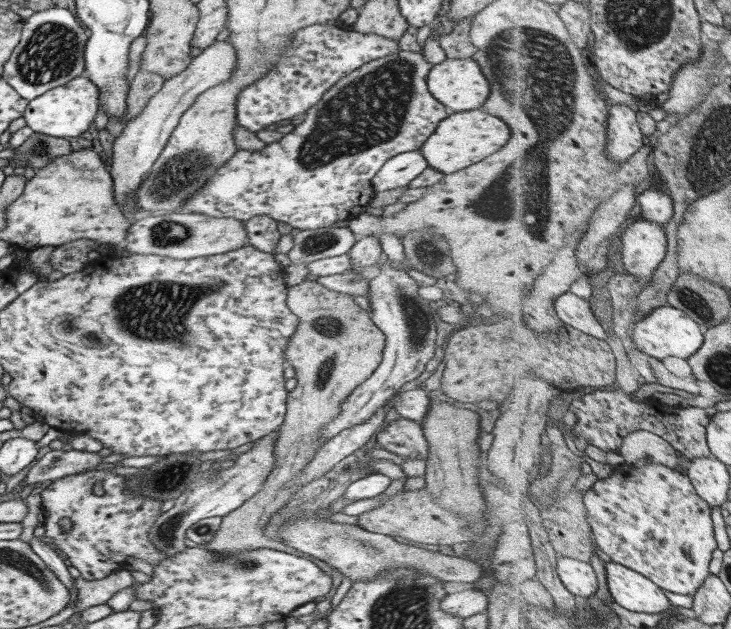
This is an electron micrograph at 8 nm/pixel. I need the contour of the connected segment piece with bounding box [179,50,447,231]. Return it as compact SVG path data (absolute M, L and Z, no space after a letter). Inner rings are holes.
M407 50L395 51L361 65L329 87L320 100L306 110L304 120L277 142L265 143L261 151L237 149L229 161L209 176L205 186L185 199L179 212L215 218L233 217L241 222L265 215L299 231L331 227L339 220L355 218L369 205L375 193L371 178L385 161L401 152L418 151L437 122L447 116L447 109L429 94L426 87L426 76L431 67L422 53Z

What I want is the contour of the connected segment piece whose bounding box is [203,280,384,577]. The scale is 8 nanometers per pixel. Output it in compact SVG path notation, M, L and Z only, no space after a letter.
M307 280L301 282L300 285L288 286L287 293L288 309L294 315L297 315L297 330L293 332L287 342L287 346L285 346L284 358L285 365L289 364L295 370L297 385L293 390L288 392L284 420L276 432L276 440L273 443L275 463L273 463L273 469L267 473L267 477L265 477L260 490L237 509L222 516L219 529L215 531L215 535L203 547L215 556L215 560L227 558L229 554L237 554L241 550L255 550L258 547L268 547L273 550L304 557L312 561L321 571L330 577L332 570L329 565L325 562L317 562L317 558L314 556L293 549L289 545L285 545L285 543L266 538L263 535L263 525L267 524L267 520L271 518L272 514L275 514L285 506L285 503L289 502L289 498L302 487L301 483L289 483L289 480L295 478L295 474L299 474L305 468L305 464L315 456L315 452L322 445L321 442L317 442L322 438L320 431L338 416L340 403L343 403L345 398L361 382L364 382L380 364L384 336L373 324L368 312L355 304L351 295L329 290L323 285L317 284L317 281Z

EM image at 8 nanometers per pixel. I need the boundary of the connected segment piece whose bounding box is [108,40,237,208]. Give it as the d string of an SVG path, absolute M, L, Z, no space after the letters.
M227 40L214 41L200 54L193 57L179 74L165 79L161 88L149 98L145 106L133 119L125 122L125 127L112 143L109 172L112 178L113 200L117 206L125 206L126 194L135 192L162 152L169 135L181 114L193 104L196 96L203 91L227 80L235 67L235 50Z

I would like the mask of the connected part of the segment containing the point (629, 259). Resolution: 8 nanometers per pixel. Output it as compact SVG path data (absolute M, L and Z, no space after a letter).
M637 214L638 219L628 225L622 235L623 263L624 268L633 276L651 278L653 271L665 258L667 254L667 236L663 225L655 223L647 217Z

